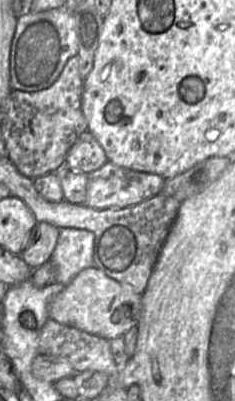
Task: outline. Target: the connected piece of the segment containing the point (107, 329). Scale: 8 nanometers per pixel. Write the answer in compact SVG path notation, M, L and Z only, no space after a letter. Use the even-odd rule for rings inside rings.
M96 267L80 271L64 289L49 302L49 318L81 331L111 340L122 337L138 325L142 310L142 294L135 293L129 285L122 285Z

